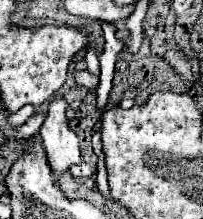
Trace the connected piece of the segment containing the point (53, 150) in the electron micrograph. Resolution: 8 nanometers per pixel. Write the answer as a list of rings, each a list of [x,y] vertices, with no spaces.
[[[56,95],[50,103],[48,117],[40,127],[40,137],[44,141],[48,163],[54,173],[64,173],[68,171],[68,167],[82,163],[80,141],[76,133],[68,127],[66,109],[68,103],[64,95]]]

